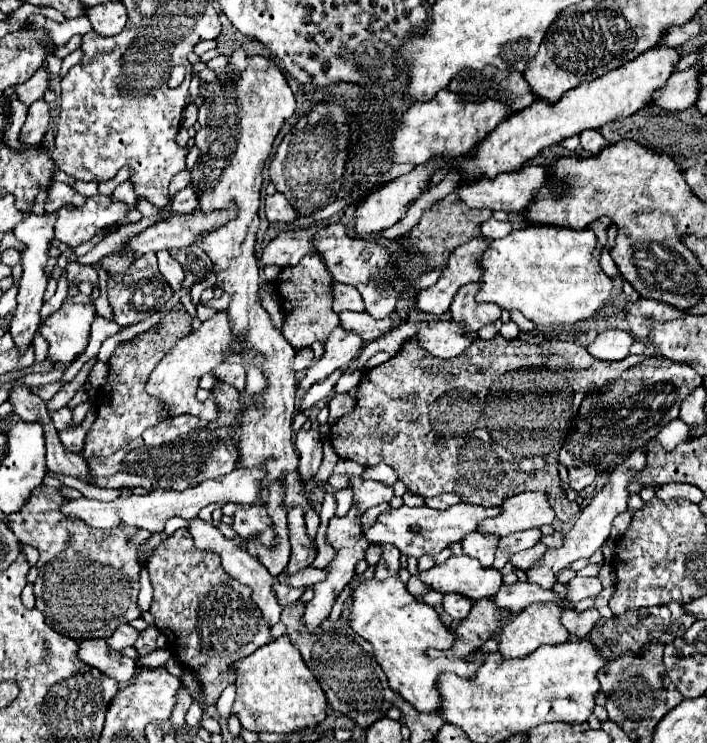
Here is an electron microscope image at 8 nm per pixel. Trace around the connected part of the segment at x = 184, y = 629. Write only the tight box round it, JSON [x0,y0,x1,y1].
[147,529,269,705]

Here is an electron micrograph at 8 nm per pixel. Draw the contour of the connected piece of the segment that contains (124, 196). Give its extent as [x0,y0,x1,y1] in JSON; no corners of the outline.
[111,181,137,209]

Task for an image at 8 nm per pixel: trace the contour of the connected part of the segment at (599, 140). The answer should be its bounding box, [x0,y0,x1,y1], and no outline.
[581,131,609,155]

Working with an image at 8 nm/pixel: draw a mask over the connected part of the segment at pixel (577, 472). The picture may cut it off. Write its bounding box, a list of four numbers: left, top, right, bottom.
[569,467,597,491]

